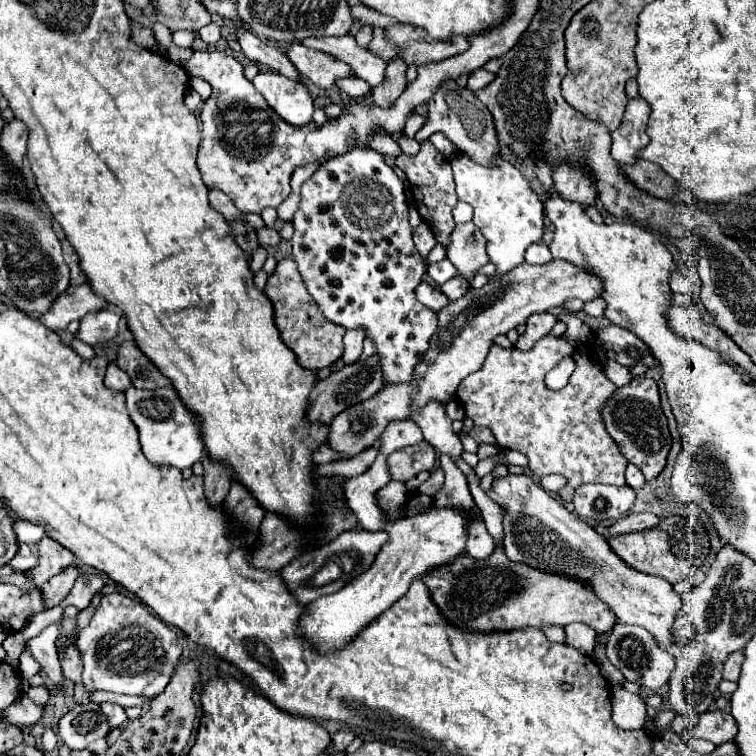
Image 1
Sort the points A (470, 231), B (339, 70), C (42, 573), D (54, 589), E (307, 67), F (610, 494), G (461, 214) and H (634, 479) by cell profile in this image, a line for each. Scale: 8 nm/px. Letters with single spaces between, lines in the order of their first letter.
A
B E
C
D
F
G
H

